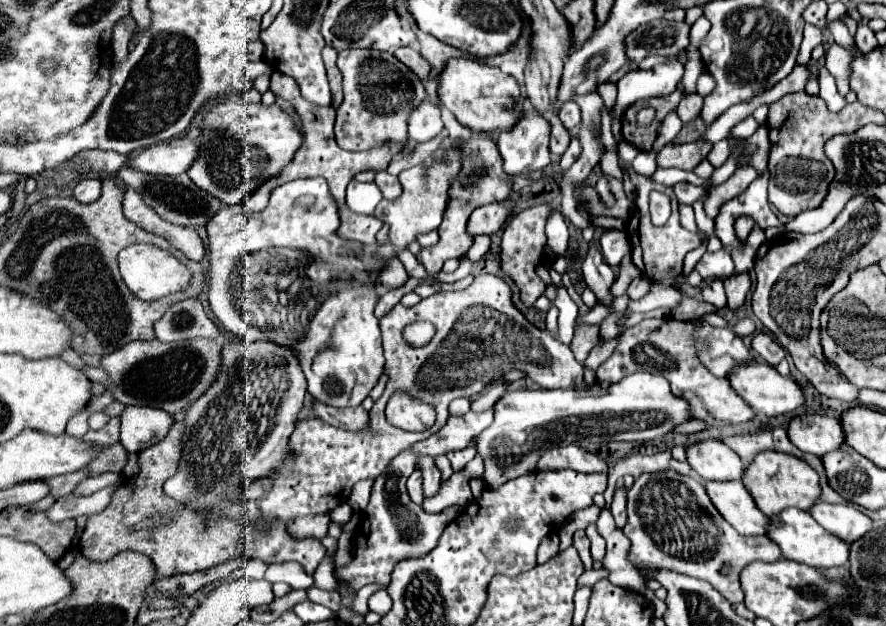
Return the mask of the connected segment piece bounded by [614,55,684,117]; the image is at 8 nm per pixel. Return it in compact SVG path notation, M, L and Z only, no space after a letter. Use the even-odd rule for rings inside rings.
M678 55L670 57L670 61L660 63L648 71L642 71L642 69L628 71L618 81L618 101L614 107L614 115L622 117L626 107L636 99L670 95L680 83L682 73L684 73L684 65Z

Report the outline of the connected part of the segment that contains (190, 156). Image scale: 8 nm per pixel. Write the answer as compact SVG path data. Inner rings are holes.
M176 137L144 149L132 159L132 167L152 175L180 175L196 161L200 145L188 137Z

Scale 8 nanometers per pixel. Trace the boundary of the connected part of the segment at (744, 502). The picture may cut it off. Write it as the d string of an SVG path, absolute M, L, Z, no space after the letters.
M704 481L706 491L712 499L712 503L718 507L718 511L724 515L724 519L744 537L754 535L766 535L766 529L770 525L770 517L766 517L756 503L752 503L752 495L748 495L748 489L742 481L728 481L728 483L716 483L716 481Z

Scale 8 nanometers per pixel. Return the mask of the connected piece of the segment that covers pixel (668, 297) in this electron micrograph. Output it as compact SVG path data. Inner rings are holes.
M652 283L650 291L638 299L638 301L630 301L628 303L628 309L626 309L626 315L618 319L618 325L622 327L628 319L628 315L640 311L640 313L648 313L652 309L658 309L658 307L664 307L664 309L674 309L678 303L680 303L682 295L676 287L660 287L658 283Z

